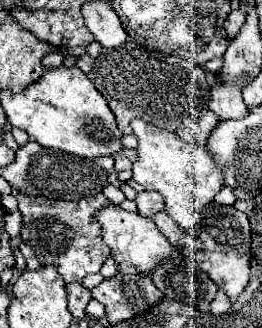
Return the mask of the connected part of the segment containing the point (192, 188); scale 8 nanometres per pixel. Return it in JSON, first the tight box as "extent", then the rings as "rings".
{"extent":[132,120,224,232],"rings":[[[132,120],[132,130],[138,138],[138,160],[134,162],[134,180],[144,186],[144,190],[156,190],[164,196],[166,212],[170,218],[186,228],[188,232],[198,232],[202,208],[222,190],[224,172],[216,156],[208,148],[186,142],[176,132],[168,132],[144,120]]]}

